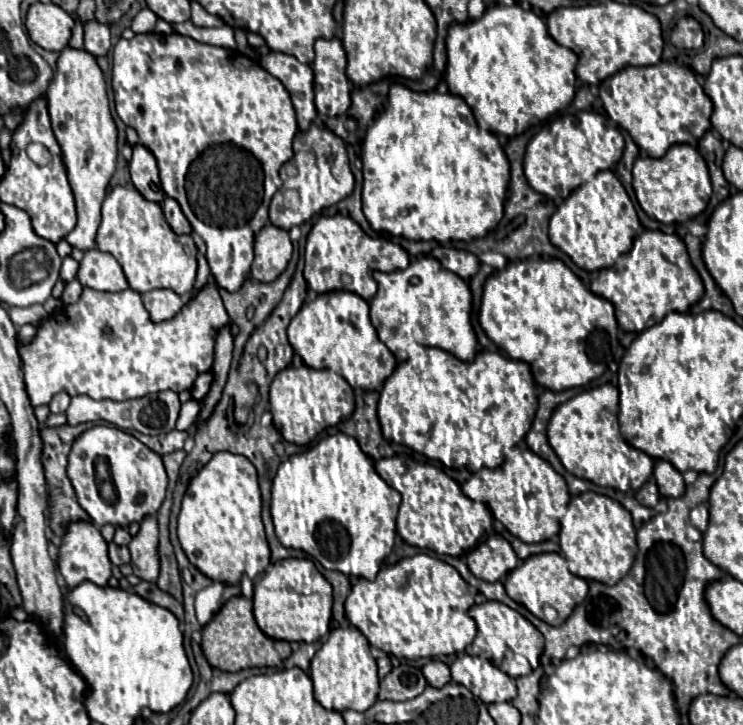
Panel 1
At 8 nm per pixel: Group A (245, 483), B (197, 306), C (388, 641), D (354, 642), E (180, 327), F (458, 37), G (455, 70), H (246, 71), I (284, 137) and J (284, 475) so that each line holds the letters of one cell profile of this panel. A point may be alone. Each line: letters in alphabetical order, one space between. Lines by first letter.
A
B E
C
D
F G
H I
J

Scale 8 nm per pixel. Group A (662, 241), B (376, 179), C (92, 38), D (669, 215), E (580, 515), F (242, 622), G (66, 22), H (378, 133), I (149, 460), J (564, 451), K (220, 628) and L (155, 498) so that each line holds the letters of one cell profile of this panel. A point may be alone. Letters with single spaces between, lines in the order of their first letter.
A
B H
C
D
E
F K
G
I L
J

